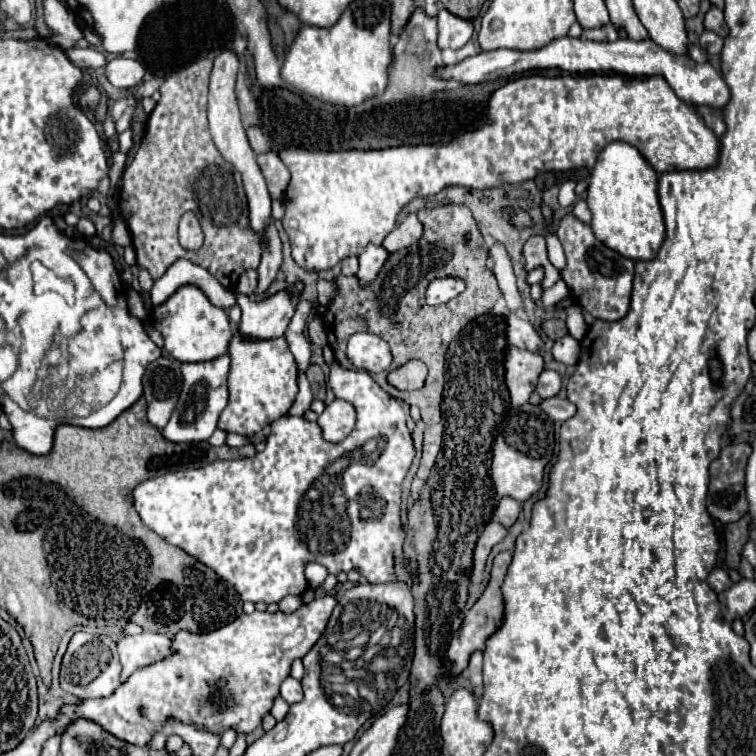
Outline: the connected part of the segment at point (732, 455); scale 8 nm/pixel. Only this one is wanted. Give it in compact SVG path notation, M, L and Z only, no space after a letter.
M732 444L724 446L720 458L710 464L710 486L708 486L708 512L712 518L720 520L722 524L738 522L748 512L746 488L744 488L744 468L748 462L752 448L750 444Z

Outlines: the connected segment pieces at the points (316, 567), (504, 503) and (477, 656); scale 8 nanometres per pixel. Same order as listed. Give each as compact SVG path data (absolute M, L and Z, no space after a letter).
M306 562L306 570L304 572L306 572L310 588L320 586L324 582L324 578L328 576L328 570L322 564L318 564L318 562Z
M500 498L498 502L498 508L494 512L494 518L504 526L504 528L510 528L516 518L520 514L520 502L516 502L514 498Z
M480 650L470 656L468 674L470 674L470 686L474 694L480 698L482 696L482 652Z

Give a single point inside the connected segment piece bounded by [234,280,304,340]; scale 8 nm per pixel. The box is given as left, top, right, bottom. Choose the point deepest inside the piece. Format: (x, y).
(268, 318)

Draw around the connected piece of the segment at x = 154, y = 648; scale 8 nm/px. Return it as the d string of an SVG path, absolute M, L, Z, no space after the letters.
M142 632L136 636L124 636L118 642L118 654L124 666L122 680L126 680L134 670L166 658L170 652L170 638L166 634Z

